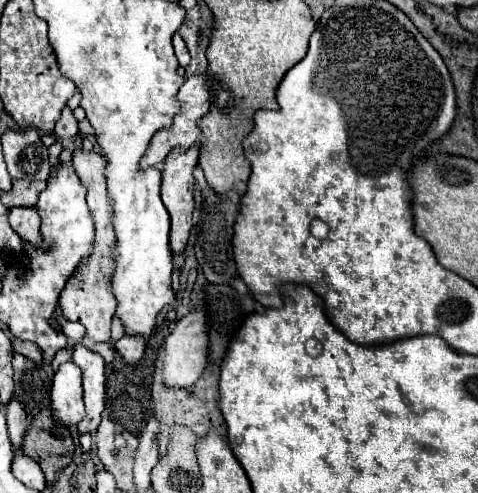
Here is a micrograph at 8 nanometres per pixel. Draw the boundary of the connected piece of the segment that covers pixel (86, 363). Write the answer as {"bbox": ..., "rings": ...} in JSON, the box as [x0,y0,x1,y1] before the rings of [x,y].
{"bbox":[72,341,106,433],"rings":[[[84,341],[74,345],[72,361],[82,369],[82,385],[84,385],[84,403],[86,403],[86,417],[80,421],[80,433],[92,433],[100,425],[100,415],[104,411],[104,369],[106,363],[102,355],[90,351]]]}

